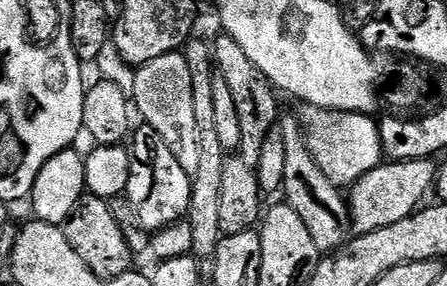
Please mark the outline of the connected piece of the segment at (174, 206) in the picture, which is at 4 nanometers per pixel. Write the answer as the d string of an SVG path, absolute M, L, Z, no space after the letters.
M142 123L133 130L130 178L124 196L136 211L138 224L146 231L157 231L183 220L190 212L190 183L192 178L176 163L176 155L168 151L164 139L150 125Z

